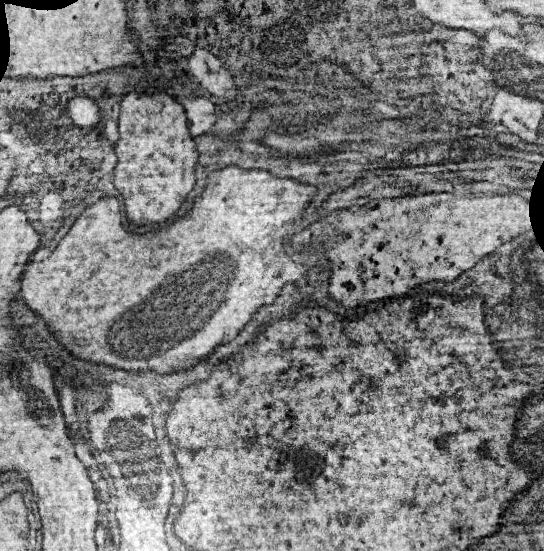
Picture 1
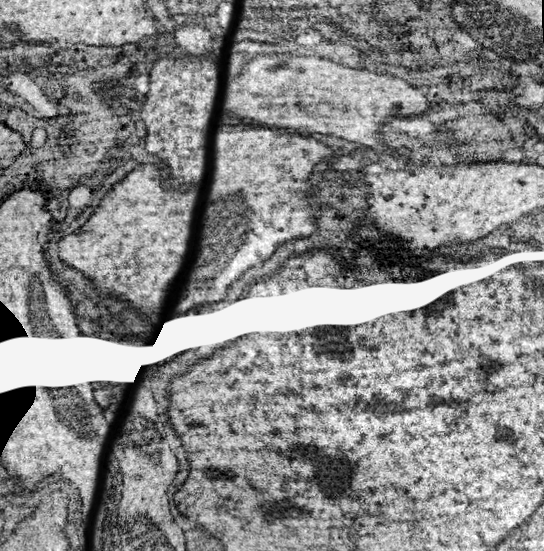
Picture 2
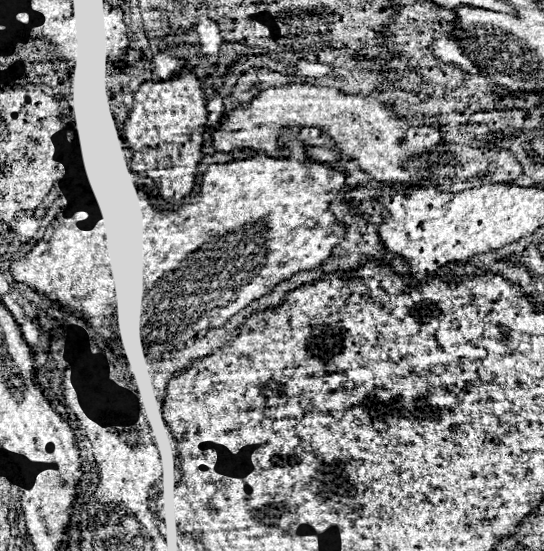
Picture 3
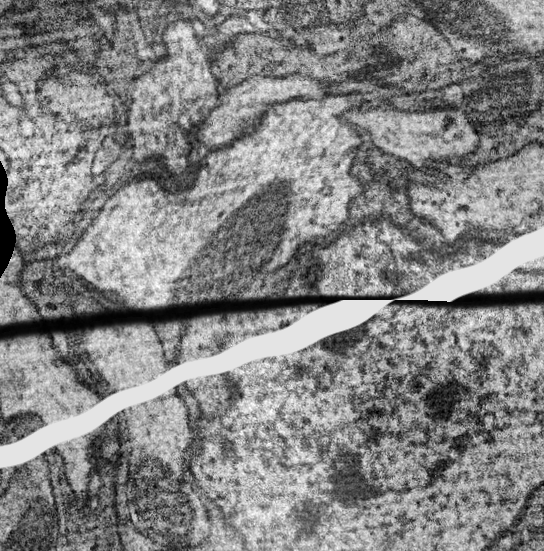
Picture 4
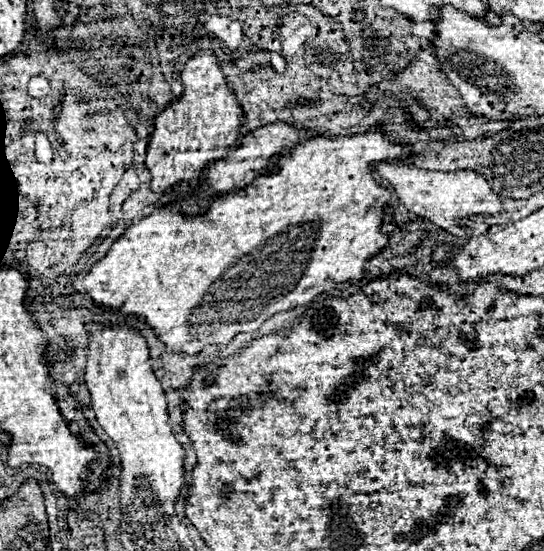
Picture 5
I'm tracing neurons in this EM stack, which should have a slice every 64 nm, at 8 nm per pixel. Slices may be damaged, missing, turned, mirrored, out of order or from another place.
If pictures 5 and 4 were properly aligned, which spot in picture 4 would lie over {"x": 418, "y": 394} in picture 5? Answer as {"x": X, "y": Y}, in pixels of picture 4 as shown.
{"x": 415, "y": 337}

